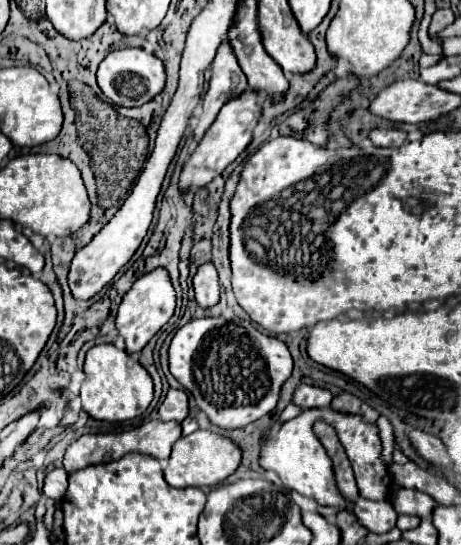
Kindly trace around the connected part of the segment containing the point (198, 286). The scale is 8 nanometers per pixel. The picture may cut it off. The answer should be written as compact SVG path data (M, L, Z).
M203 263L197 267L197 273L193 277L193 289L195 289L195 301L201 307L213 307L219 301L219 279L213 263Z

